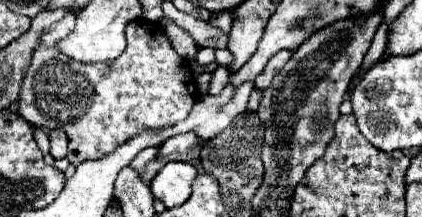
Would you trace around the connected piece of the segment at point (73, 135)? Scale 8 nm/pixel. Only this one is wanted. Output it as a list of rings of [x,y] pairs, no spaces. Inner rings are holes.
[[[68,16],[68,18],[62,18],[62,22],[44,30],[44,38],[32,54],[32,62],[24,76],[20,98],[18,98],[20,100],[18,114],[22,114],[22,118],[28,120],[32,126],[38,126],[38,128],[42,126],[50,130],[60,128],[68,134],[70,164],[78,166],[84,160],[102,158],[104,154],[110,154],[112,150],[116,150],[116,146],[122,146],[124,142],[128,142],[128,138],[134,138],[136,134],[140,134],[140,130],[164,130],[164,126],[174,126],[176,122],[184,120],[190,114],[192,104],[196,102],[190,90],[190,80],[188,80],[190,72],[184,60],[174,52],[166,34],[160,28],[156,28],[152,22],[138,20],[128,24],[126,50],[120,54],[120,58],[112,62],[98,62],[98,64],[76,62],[54,48],[58,38],[62,40],[72,28],[74,28],[74,16]]]

